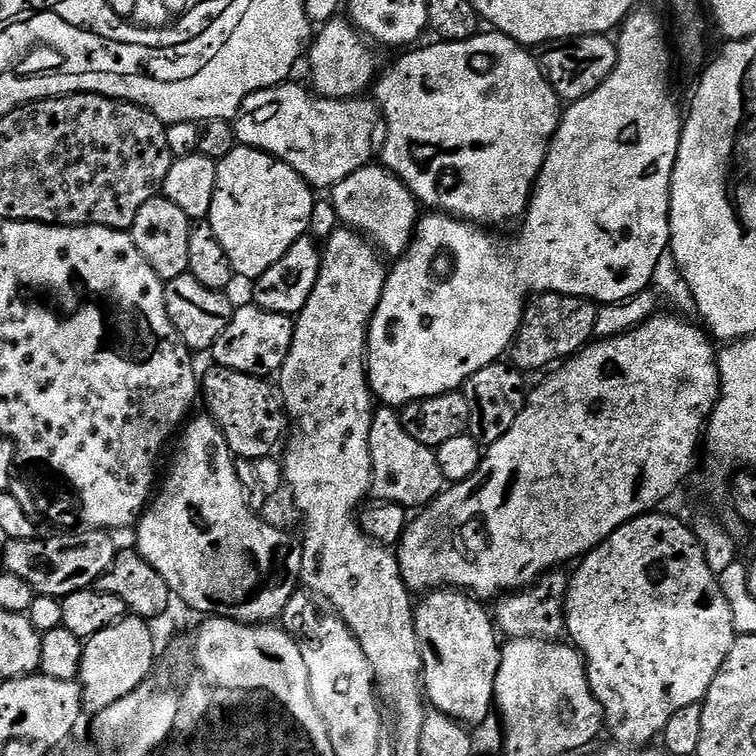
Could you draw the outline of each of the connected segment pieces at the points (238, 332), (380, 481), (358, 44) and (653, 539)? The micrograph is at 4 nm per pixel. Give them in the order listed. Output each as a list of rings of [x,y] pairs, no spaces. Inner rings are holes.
[[[251,302],[245,304],[245,308],[237,307],[233,311],[226,330],[222,330],[218,342],[214,342],[210,349],[210,356],[216,359],[213,361],[221,368],[268,378],[271,372],[272,375],[279,373],[282,362],[286,362],[286,354],[290,352],[290,342],[294,336],[294,320],[291,316],[270,314]]]
[[[380,406],[375,409],[370,426],[370,462],[371,495],[385,504],[400,504],[405,510],[420,510],[431,504],[446,487],[442,470],[438,470],[435,451],[422,446],[422,442],[414,442],[414,438],[406,434],[395,408]]]
[[[333,18],[323,25],[315,33],[314,43],[306,56],[306,60],[312,63],[311,87],[315,95],[322,96],[326,100],[346,100],[367,93],[364,91],[367,88],[369,91],[370,85],[378,76],[376,56],[367,46],[369,47],[365,37],[357,32],[347,19]]]
[[[645,514],[626,522],[614,534],[610,534],[591,552],[586,553],[575,565],[576,573],[573,571],[568,585],[568,602],[566,605],[566,636],[574,645],[577,652],[584,658],[584,668],[588,672],[590,690],[594,698],[604,711],[604,722],[606,732],[613,736],[615,743],[620,746],[648,746],[653,743],[652,739],[663,733],[666,722],[678,714],[686,706],[700,704],[704,695],[710,690],[710,682],[714,682],[714,674],[722,670],[722,662],[726,662],[726,654],[736,641],[734,630],[734,617],[730,615],[730,605],[726,602],[726,594],[722,594],[720,581],[717,573],[706,566],[706,554],[702,546],[696,541],[696,535],[692,533],[691,527],[672,516],[656,516],[660,514]]]

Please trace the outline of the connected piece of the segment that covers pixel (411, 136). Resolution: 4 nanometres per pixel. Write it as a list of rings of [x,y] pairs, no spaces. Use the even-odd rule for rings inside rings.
[[[484,30],[471,36],[468,40],[450,40],[447,42],[435,42],[429,48],[413,47],[405,51],[404,56],[393,68],[388,68],[379,73],[374,84],[376,96],[374,103],[382,117],[382,144],[384,149],[379,149],[383,167],[387,168],[393,176],[404,183],[411,190],[425,209],[444,213],[446,216],[455,217],[457,220],[467,221],[477,226],[492,226],[488,224],[508,224],[511,220],[519,221],[528,210],[528,202],[532,199],[532,190],[536,187],[536,179],[544,165],[544,159],[548,153],[548,145],[552,142],[552,135],[556,127],[560,125],[562,115],[562,101],[555,90],[548,85],[542,74],[540,65],[535,55],[531,56],[527,47],[521,46],[517,40],[511,40],[495,30]]]

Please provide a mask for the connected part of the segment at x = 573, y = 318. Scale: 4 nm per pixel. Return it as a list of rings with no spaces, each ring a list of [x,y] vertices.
[[[557,292],[537,295],[525,307],[520,329],[512,340],[511,367],[529,374],[528,372],[536,372],[539,368],[551,369],[568,357],[575,356],[581,348],[588,347],[596,336],[596,310],[597,305],[593,301],[584,300],[580,296],[567,296]]]

